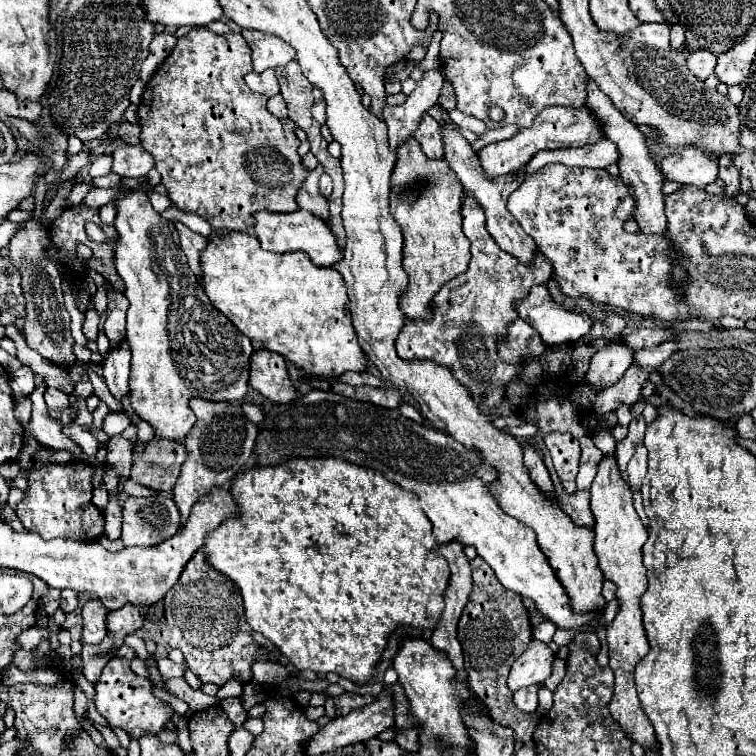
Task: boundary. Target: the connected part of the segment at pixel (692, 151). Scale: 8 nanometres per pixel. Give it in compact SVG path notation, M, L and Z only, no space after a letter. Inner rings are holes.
M683 148L661 162L663 174L667 180L679 182L679 184L695 184L699 188L705 188L707 184L717 180L719 166L715 158L705 156L703 152L697 152L697 148Z

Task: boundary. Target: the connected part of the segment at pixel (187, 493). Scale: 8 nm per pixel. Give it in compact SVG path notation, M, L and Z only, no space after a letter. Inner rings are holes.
M191 400L191 410L197 416L197 422L189 436L185 438L185 448L189 452L187 462L183 464L181 476L173 488L175 504L181 510L181 526L191 514L193 504L209 494L213 486L229 484L237 472L249 462L257 438L257 424L253 424L241 410L241 404L231 402L207 402Z

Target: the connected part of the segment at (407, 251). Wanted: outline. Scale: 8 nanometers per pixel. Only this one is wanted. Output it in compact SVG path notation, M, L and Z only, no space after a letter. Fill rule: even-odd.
M409 136L397 148L397 164L391 176L390 212L403 228L403 270L409 276L407 292L401 296L401 310L409 320L429 318L431 300L439 288L465 272L469 266L469 240L461 228L463 186L453 176L445 158L429 160L423 156L417 140ZM421 184L415 200L405 200L403 192Z

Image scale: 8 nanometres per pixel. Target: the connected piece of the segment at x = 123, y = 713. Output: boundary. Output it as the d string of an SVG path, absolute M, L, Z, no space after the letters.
M115 658L109 660L109 664L103 668L99 682L95 684L95 706L111 726L119 726L131 736L139 738L141 732L159 734L165 722L173 716L173 710L169 704L155 698L151 688L153 684L147 678L139 678L131 672L127 658Z

